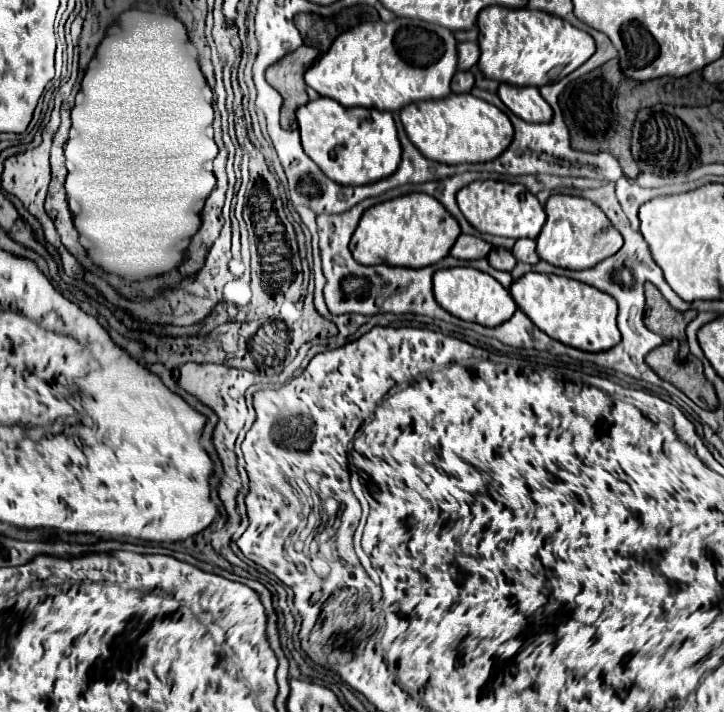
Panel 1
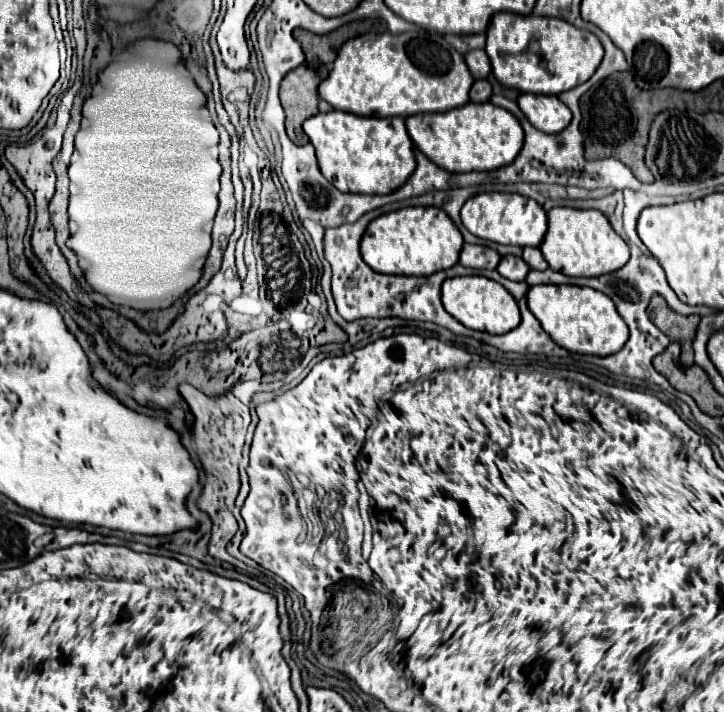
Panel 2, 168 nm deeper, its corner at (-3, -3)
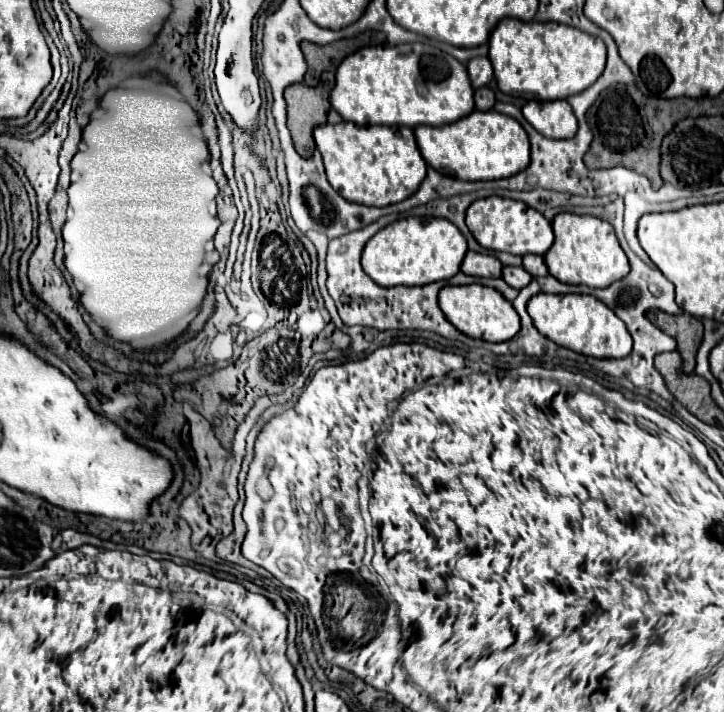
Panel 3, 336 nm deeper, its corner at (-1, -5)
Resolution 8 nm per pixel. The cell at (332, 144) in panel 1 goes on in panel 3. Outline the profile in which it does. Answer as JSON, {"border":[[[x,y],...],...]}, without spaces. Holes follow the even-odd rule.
{"border":[[[341,121],[313,129],[313,139],[323,155],[331,187],[353,203],[371,207],[399,203],[417,191],[427,171],[427,163],[421,159],[411,127],[361,127]]]}

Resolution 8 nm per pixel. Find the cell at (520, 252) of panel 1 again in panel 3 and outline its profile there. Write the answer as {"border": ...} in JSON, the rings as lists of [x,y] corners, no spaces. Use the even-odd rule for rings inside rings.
{"border":[[[523,255],[523,267],[533,275],[533,277],[541,277],[541,275],[547,275],[547,265],[543,261],[541,255]]]}

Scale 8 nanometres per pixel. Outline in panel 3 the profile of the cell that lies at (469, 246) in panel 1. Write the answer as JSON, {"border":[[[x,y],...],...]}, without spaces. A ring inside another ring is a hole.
{"border":[[[467,251],[461,271],[465,275],[477,275],[477,277],[501,277],[501,261],[493,255],[483,255],[475,251]]]}

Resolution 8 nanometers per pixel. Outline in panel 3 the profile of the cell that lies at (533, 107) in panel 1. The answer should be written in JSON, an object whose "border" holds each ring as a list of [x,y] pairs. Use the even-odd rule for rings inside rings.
{"border":[[[567,101],[557,103],[535,103],[523,105],[523,117],[549,139],[569,139],[577,133],[577,119]]]}

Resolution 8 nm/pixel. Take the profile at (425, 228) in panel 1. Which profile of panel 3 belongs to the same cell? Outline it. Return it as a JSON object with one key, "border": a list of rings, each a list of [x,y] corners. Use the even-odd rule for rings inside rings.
{"border":[[[407,217],[393,221],[371,237],[363,249],[365,273],[383,287],[395,285],[427,285],[433,281],[449,279],[459,271],[467,253],[467,241],[461,231],[447,219]]]}

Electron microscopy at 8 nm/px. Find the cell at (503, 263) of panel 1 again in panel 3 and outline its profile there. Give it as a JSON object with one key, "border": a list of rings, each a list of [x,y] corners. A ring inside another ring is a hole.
{"border":[[[503,267],[503,279],[507,285],[515,289],[523,289],[533,279],[523,267]]]}

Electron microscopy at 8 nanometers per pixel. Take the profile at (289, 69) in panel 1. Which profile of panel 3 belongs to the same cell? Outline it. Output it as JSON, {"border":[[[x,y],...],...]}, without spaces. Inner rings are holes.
{"border":[[[295,83],[285,89],[287,101],[287,123],[293,135],[293,145],[297,153],[303,157],[311,157],[315,143],[313,143],[313,127],[327,121],[329,111],[329,93],[317,85],[309,87],[305,83]]]}

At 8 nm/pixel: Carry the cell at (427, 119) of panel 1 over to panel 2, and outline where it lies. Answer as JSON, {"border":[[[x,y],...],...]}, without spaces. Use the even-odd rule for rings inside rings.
{"border":[[[467,103],[459,109],[451,109],[451,113],[409,117],[405,123],[415,147],[431,161],[435,161],[435,165],[451,173],[493,171],[505,167],[515,161],[523,147],[523,127],[515,119],[515,115],[501,107],[495,107],[493,103]]]}

